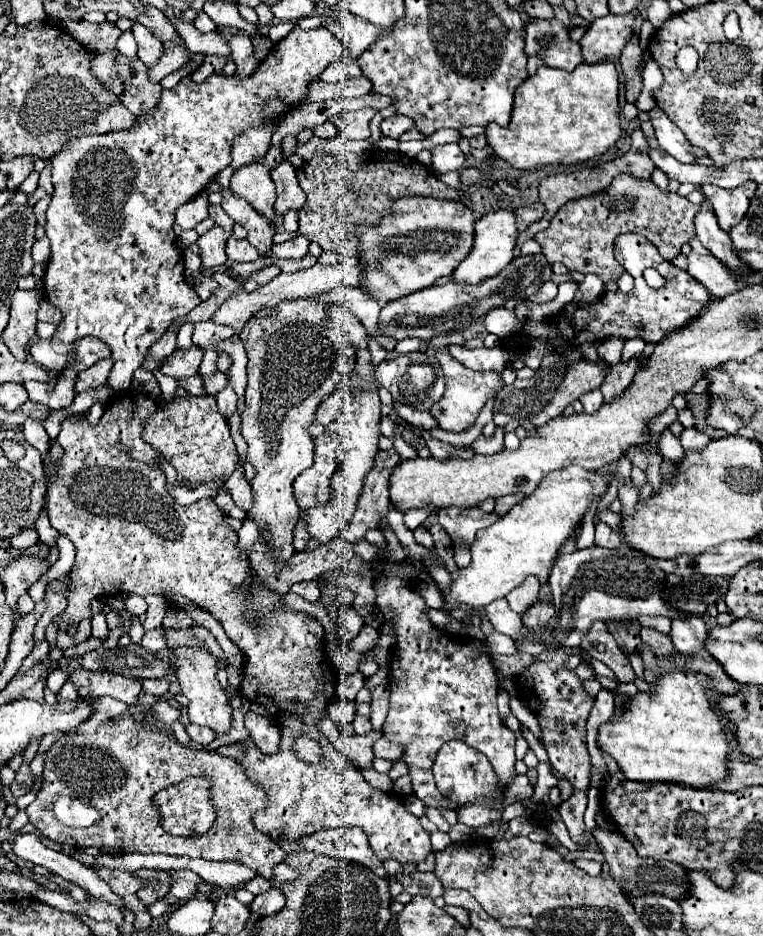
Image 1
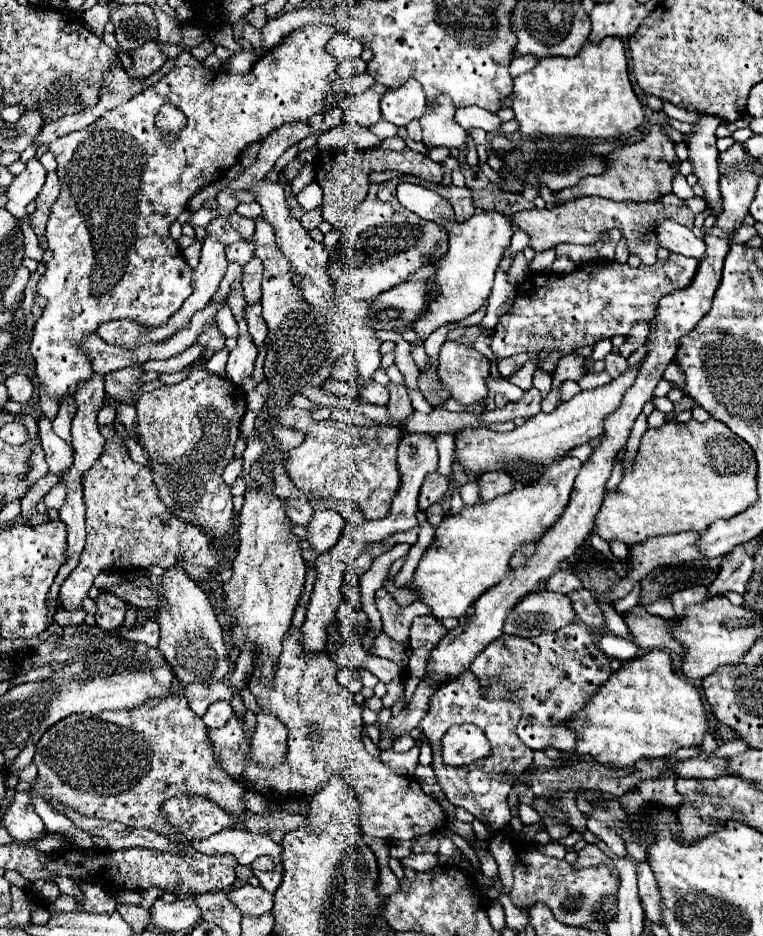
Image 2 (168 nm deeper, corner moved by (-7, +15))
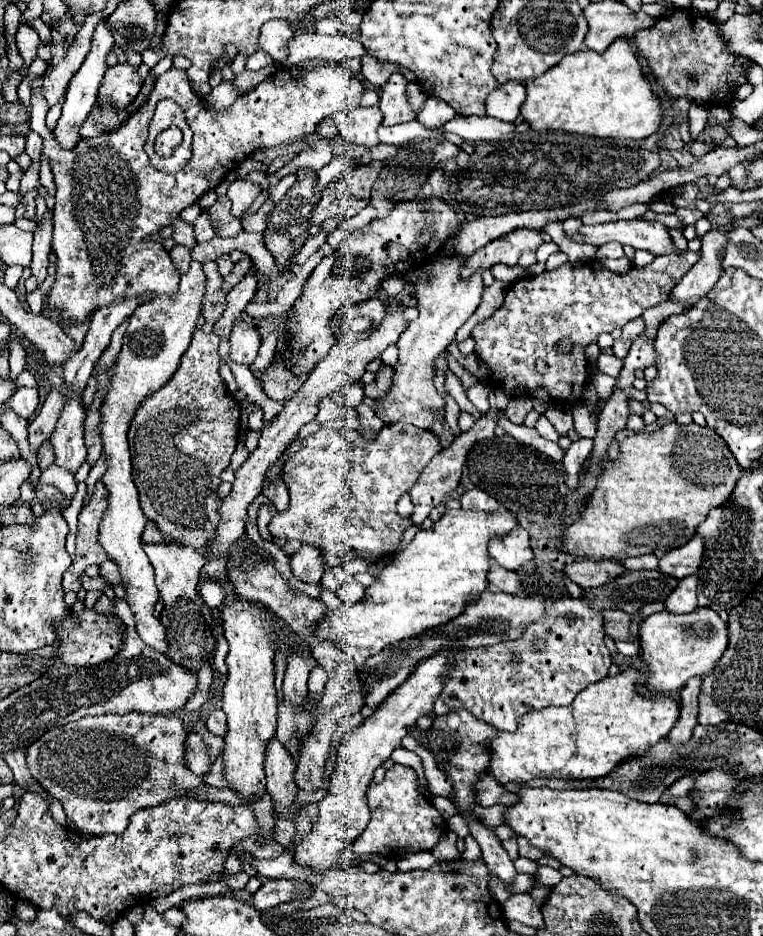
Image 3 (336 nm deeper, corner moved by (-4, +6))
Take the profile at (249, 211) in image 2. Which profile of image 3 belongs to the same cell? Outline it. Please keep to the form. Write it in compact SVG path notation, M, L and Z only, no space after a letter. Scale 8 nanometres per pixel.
M237 179L231 183L229 191L227 191L227 197L231 199L233 203L233 215L241 219L241 215L245 213L245 209L257 199L257 195L261 193L263 189L251 181L245 181L245 179Z

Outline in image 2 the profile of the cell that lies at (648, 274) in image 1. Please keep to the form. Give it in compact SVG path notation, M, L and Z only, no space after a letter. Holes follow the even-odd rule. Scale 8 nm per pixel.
M674 194L670 196L662 196L662 200L656 202L614 202L614 200L606 200L606 198L596 198L596 196L582 196L570 202L562 202L560 206L554 206L552 210L522 210L518 214L512 216L514 226L518 226L520 230L524 230L526 234L530 234L530 246L536 252L544 252L554 248L556 244L562 242L572 242L572 244L596 244L602 240L602 236L610 230L610 228L618 228L626 240L628 246L628 254L635 255L641 259L645 265L654 265L658 260L657 250L660 244L654 232L649 232L656 228L662 220L674 220L686 228L694 228L694 216L706 210L706 202L700 196L690 198L690 202L684 202L680 198L676 198ZM644 233L650 233L644 235ZM645 237L647 240L641 242Z

